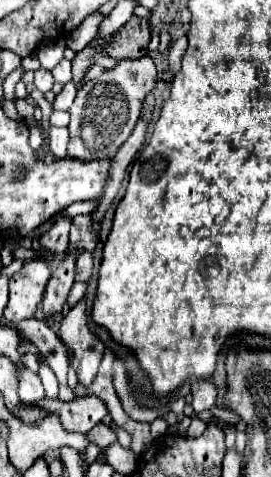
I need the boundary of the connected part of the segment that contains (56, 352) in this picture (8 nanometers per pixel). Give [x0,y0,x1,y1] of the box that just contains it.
[16,318,72,400]

